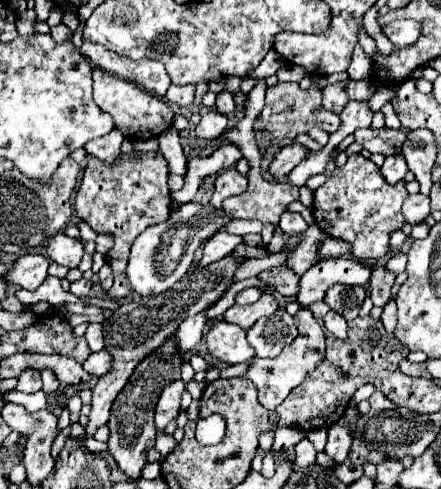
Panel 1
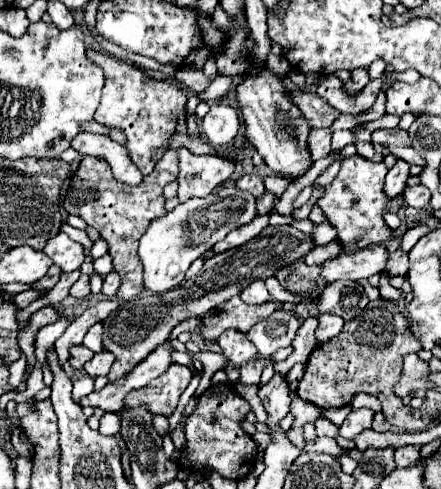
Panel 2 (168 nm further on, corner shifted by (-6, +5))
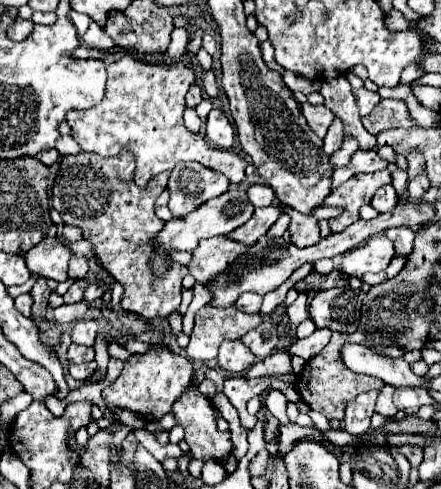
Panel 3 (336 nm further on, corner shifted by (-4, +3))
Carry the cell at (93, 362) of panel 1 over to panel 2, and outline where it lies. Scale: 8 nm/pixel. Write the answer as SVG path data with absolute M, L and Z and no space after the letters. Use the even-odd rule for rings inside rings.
M99 352L99 354L95 354L95 356L83 366L83 370L85 370L89 376L107 376L111 364L113 364L111 352Z

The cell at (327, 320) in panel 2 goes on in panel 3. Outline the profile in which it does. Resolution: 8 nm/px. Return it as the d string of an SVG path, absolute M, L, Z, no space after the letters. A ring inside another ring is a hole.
M315 330L311 336L307 336L303 340L297 340L291 346L291 354L297 354L305 362L309 362L309 358L317 356L329 344L329 338L331 338L331 332L329 330Z

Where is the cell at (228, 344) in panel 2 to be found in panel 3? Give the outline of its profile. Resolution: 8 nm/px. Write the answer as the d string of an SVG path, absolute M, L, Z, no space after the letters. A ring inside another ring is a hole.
M227 340L219 348L219 366L227 372L241 374L249 370L255 364L253 354L249 354L249 348L241 344L239 340Z

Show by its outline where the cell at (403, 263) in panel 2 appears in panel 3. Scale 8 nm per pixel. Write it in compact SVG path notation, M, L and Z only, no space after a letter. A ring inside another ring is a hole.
M389 228L385 234L395 242L397 254L409 254L413 250L415 234L411 228Z

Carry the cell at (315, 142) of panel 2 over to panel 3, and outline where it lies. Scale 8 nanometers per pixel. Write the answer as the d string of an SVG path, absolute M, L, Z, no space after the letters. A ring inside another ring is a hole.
M335 116L333 124L329 126L329 132L327 132L325 140L323 140L323 150L325 150L325 154L331 156L335 150L339 150L341 144L343 144L343 138L345 138L345 134L343 134L343 122Z

